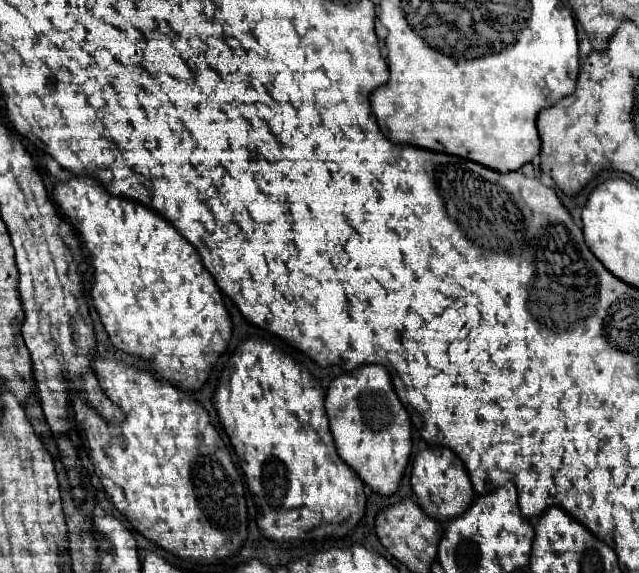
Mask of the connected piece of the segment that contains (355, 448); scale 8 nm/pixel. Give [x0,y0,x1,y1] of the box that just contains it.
[325,364,411,494]

